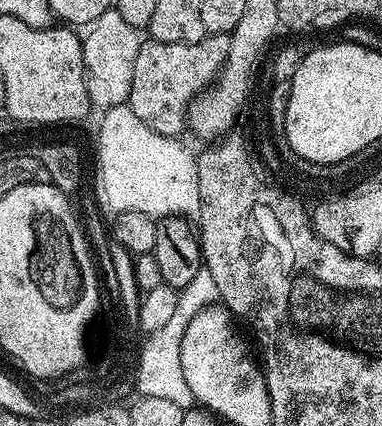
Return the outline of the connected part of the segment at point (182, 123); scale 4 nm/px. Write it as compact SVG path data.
M208 34L200 44L170 44L169 42L157 42L148 39L140 43L137 50L137 62L133 62L133 86L127 99L131 105L133 114L145 122L157 134L178 137L179 131L187 128L187 105L203 91L215 83L218 75L223 70L223 63L227 61L227 51L231 45L231 38L228 34Z

